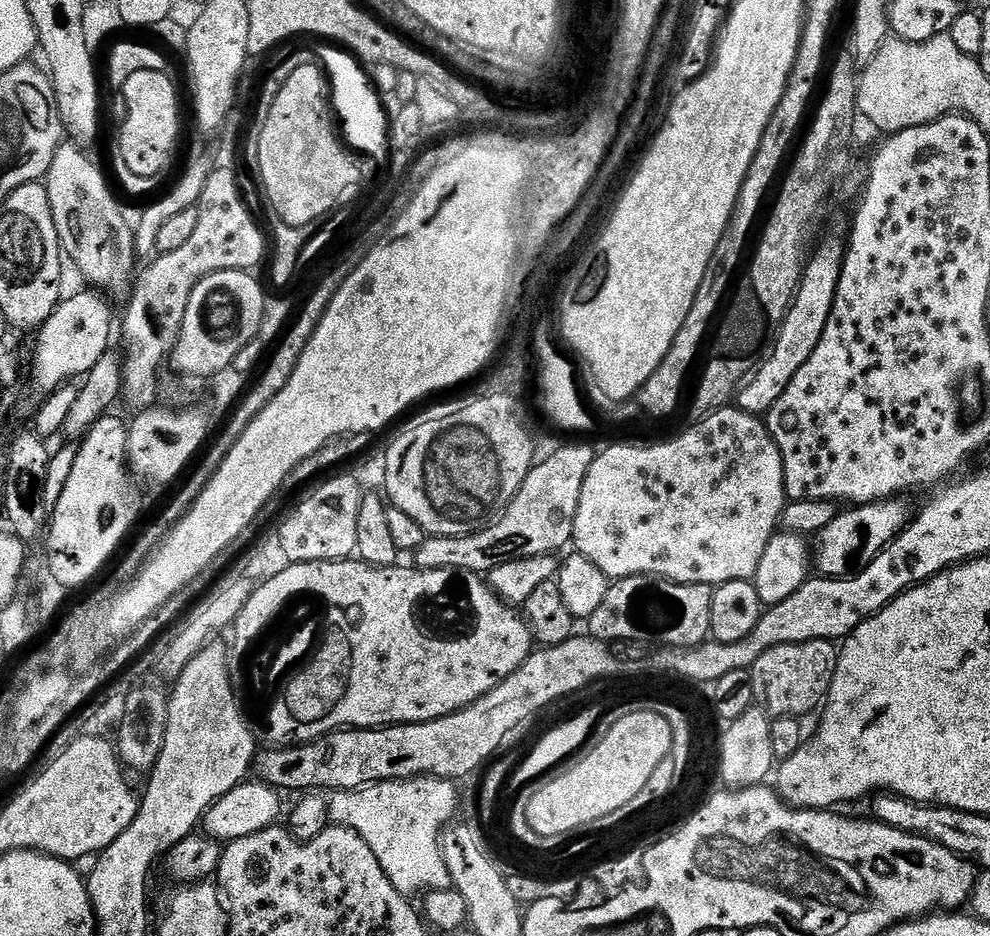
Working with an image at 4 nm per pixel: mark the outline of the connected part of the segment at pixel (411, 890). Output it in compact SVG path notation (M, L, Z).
M413 777L409 781L384 781L363 789L338 790L329 797L329 819L339 827L355 830L362 837L378 859L383 873L403 896L412 898L416 892L434 889L449 891L453 882L441 856L439 840L443 828L455 819L458 806L456 787L453 781L444 777Z

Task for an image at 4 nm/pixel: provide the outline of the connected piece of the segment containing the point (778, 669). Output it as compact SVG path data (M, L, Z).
M811 640L801 644L783 644L774 646L754 662L750 669L751 685L754 701L759 707L768 713L769 717L794 716L804 718L807 712L812 712L825 703L828 687L832 685L832 676L836 673L836 662L838 659L838 648L831 640Z

